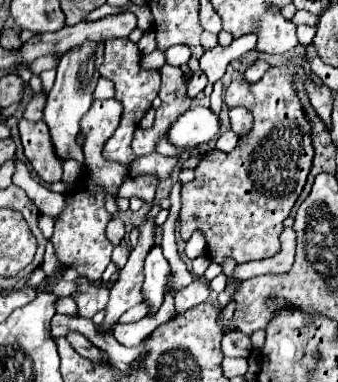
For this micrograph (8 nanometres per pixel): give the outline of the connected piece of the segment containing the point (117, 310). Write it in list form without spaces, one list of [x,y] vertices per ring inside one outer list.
[[[153,205],[149,209],[149,213],[147,213],[147,221],[141,225],[139,243],[131,251],[127,265],[121,269],[119,279],[111,287],[111,297],[109,297],[109,303],[105,307],[107,315],[105,315],[105,321],[101,325],[103,329],[113,329],[117,319],[127,309],[131,309],[133,305],[141,303],[143,259],[145,259],[145,253],[151,249],[151,245],[155,245],[155,241],[153,241],[153,225],[155,225],[155,215],[157,213],[159,213],[159,205]]]

